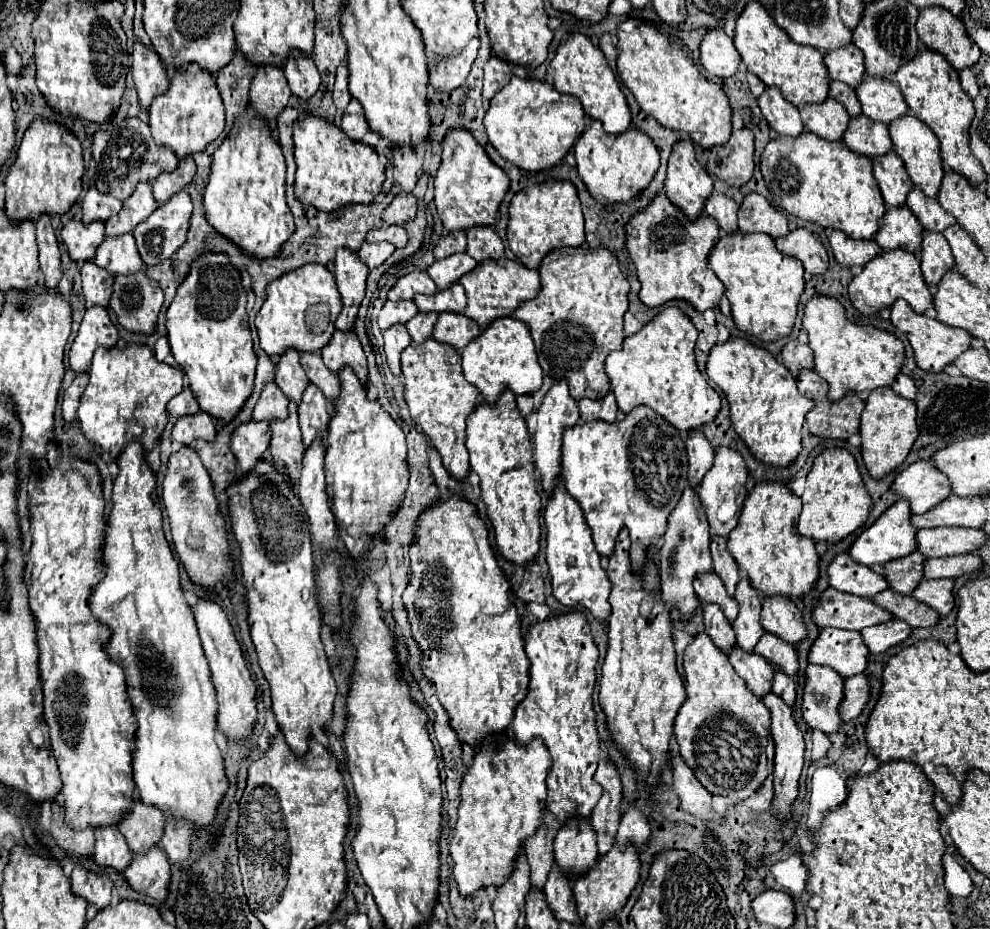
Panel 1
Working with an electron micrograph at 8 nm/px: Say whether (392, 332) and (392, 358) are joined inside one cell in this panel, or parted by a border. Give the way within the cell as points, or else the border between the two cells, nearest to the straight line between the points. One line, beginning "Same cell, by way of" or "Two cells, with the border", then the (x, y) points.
Same cell, by way of (391, 345)

